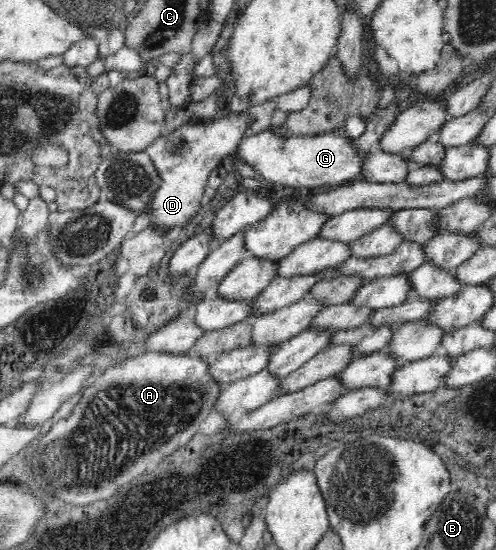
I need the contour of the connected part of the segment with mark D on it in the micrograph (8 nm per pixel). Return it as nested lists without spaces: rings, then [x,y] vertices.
[[[244,107],[241,112],[233,112],[228,109],[218,119],[212,121],[198,123],[196,125],[184,122],[180,128],[172,130],[172,133],[166,131],[145,148],[149,154],[153,165],[155,166],[157,176],[159,176],[159,185],[152,191],[147,200],[147,205],[143,208],[144,212],[142,225],[149,225],[153,230],[161,230],[161,232],[171,233],[180,231],[180,228],[188,228],[192,224],[192,220],[196,218],[196,214],[200,212],[202,206],[202,198],[208,186],[208,180],[213,170],[220,164],[226,163],[230,155],[233,155],[239,142],[244,138],[246,130],[250,126],[250,114],[248,108]]]

